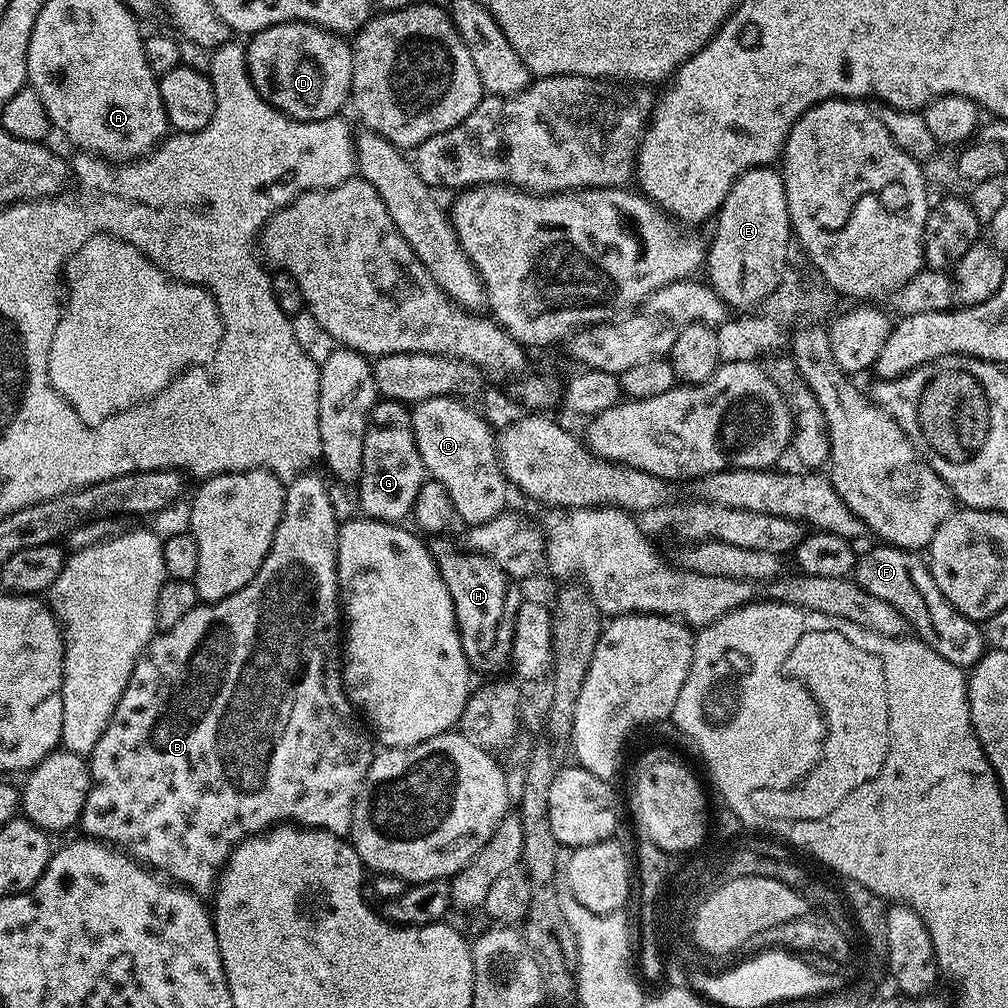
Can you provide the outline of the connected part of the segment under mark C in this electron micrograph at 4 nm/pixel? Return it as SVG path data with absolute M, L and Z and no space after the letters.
M439 396L413 407L415 441L427 475L442 483L465 525L490 522L507 507L510 486L500 465L498 438L492 426L455 397Z

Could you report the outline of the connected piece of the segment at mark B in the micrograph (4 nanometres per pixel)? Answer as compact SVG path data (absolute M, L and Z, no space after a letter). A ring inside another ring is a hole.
M302 475L287 485L282 518L258 574L254 574L254 578L250 578L250 582L242 586L242 590L230 594L230 598L197 603L196 608L190 610L190 614L186 614L182 622L178 622L178 626L149 639L144 652L136 660L114 714L102 730L102 738L98 738L90 753L92 786L88 789L88 797L80 815L79 831L84 831L81 833L85 837L119 848L138 864L161 873L169 872L164 874L197 894L213 891L224 865L228 863L229 854L241 840L267 832L273 826L287 822L293 826L315 828L347 837L352 831L352 807L356 801L356 791L360 789L361 782L366 778L366 770L372 764L373 741L344 690L342 608L338 603L336 586L336 551L340 524L336 520L336 508L328 497L328 488L324 485L323 478L312 475ZM274 764L276 782L260 782Z

